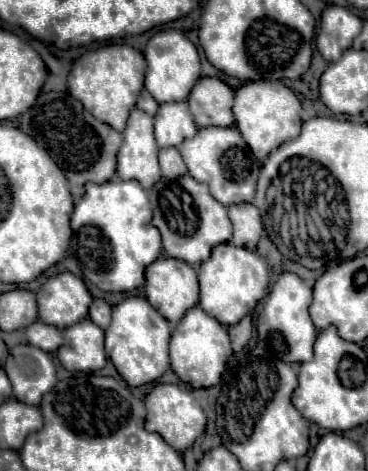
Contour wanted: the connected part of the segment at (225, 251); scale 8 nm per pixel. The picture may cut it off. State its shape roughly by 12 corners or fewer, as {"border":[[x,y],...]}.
{"border":[[221,243],[201,263],[201,309],[239,323],[269,287],[255,251]]}

